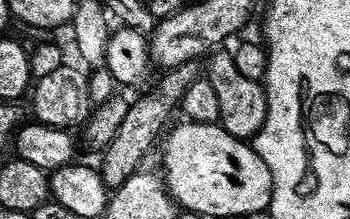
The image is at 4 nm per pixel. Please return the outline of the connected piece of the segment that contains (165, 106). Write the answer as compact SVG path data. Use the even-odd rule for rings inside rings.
M199 60L184 61L179 67L171 67L161 72L162 77L158 84L151 89L147 95L139 97L135 103L131 102L124 113L124 121L120 121L120 129L112 137L112 141L107 143L101 152L102 163L100 162L100 174L105 181L107 188L115 189L129 184L134 172L143 166L142 158L154 147L154 142L167 130L170 118L174 111L179 110L179 100L184 97L184 93L197 79L203 78L204 67Z

